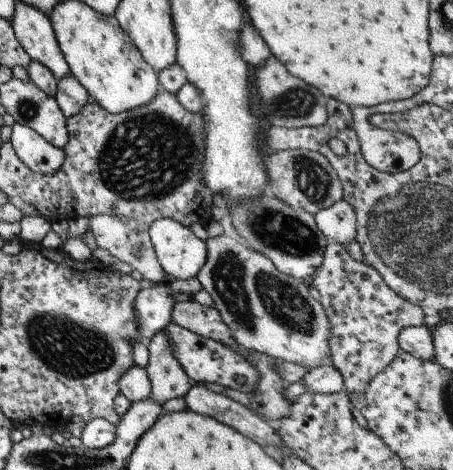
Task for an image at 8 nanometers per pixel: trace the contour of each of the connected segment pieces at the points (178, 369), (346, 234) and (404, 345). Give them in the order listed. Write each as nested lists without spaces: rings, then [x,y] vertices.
[[[167,330],[160,332],[146,342],[150,352],[150,360],[146,366],[150,382],[151,396],[162,406],[171,398],[184,397],[191,389],[190,377],[173,353],[173,342]]]
[[[342,198],[329,206],[327,209],[319,210],[315,214],[318,228],[329,238],[344,243],[355,239],[357,235],[357,218],[355,210],[350,203]]]
[[[422,325],[406,327],[400,331],[399,345],[402,351],[423,361],[434,360],[435,344],[432,328]]]

